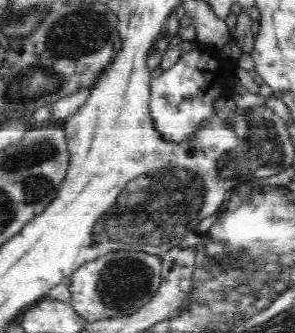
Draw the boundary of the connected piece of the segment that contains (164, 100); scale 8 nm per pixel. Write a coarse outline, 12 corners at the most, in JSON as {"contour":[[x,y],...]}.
{"contour":[[183,54],[150,84],[150,116],[181,143],[214,116],[218,56]]}

